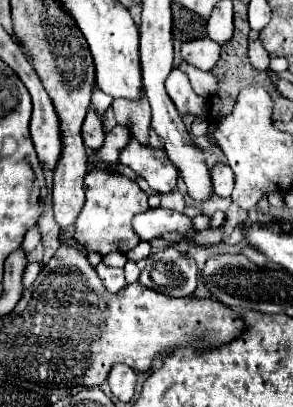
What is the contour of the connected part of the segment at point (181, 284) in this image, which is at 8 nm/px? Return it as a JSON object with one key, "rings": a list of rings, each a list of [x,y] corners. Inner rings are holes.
{"rings":[[[166,247],[146,259],[138,281],[168,297],[192,297],[198,285],[198,267],[192,257],[174,247]]]}

